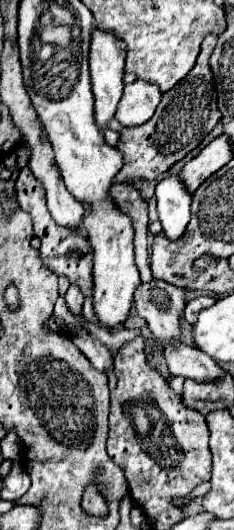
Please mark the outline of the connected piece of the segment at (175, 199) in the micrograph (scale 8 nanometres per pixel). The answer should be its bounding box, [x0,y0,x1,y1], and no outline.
[157,177,191,239]

